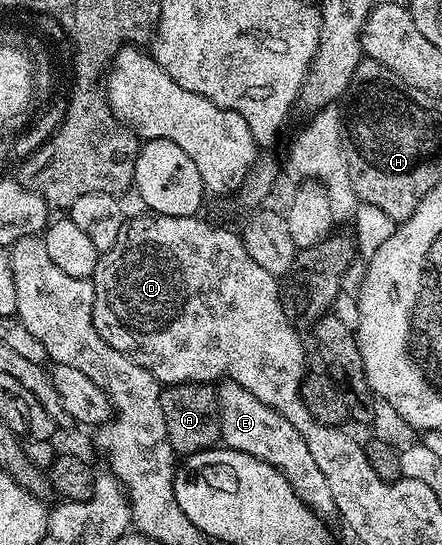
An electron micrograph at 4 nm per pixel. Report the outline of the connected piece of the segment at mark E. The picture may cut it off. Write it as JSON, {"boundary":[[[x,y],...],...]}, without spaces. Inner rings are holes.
{"boundary":[[[231,380],[219,383],[216,399],[220,405],[220,442],[227,449],[246,452],[258,460],[266,460],[266,464],[278,468],[282,472],[282,476],[286,476],[286,480],[290,480],[294,492],[298,492],[302,501],[307,506],[311,506],[317,514],[321,516],[336,514],[334,496],[330,496],[330,484],[326,484],[326,476],[322,476],[318,464],[314,464],[314,456],[310,456],[310,448],[306,448],[304,437],[294,428],[294,424],[290,424],[290,420],[286,420],[286,416],[279,414],[272,406],[262,404],[262,400],[258,400],[258,396],[246,392],[246,388],[242,388],[237,382]]]}

